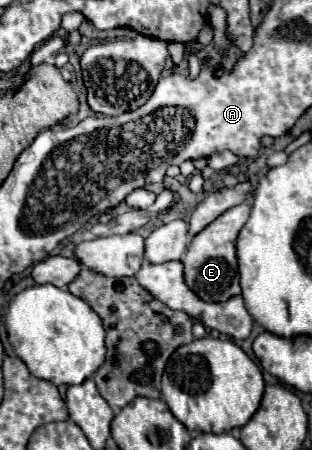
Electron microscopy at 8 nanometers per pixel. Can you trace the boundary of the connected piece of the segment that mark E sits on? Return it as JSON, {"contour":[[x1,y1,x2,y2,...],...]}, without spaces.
{"contour":[[240,203,226,213,222,213,216,221,212,221,204,231,192,237,186,257,184,257,184,275,188,287,198,293,204,301,228,301,234,295,240,295,238,283,238,263,236,263,236,239,244,223,250,215,250,205]]}

